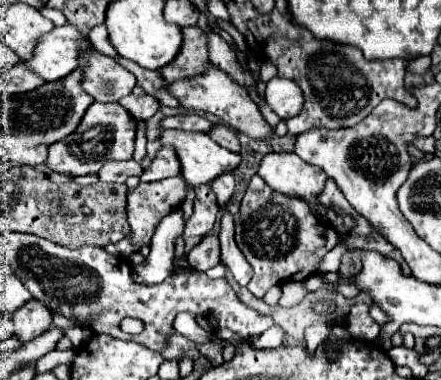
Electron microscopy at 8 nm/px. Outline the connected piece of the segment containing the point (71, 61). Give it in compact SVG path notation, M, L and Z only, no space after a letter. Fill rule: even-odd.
M74 25L54 27L50 31L50 35L44 37L36 45L34 57L30 61L26 61L26 65L30 65L30 69L34 69L34 73L44 77L46 81L60 81L60 79L64 79L68 73L72 73L80 65L78 63L78 53L82 53L84 49L88 49L88 39Z

